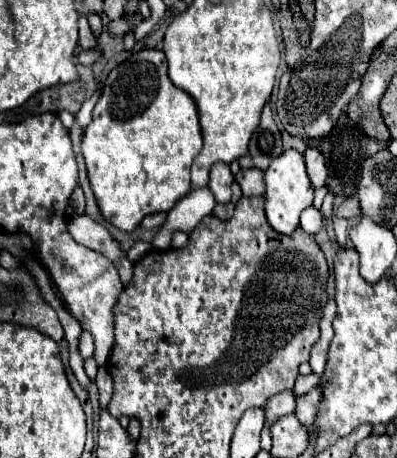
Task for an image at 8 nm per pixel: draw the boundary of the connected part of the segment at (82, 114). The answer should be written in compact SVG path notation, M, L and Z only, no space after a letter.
M95 93L91 99L87 99L85 103L83 103L83 107L81 107L81 111L77 113L77 117L75 117L75 121L77 121L77 125L81 127L81 129L85 129L89 123L91 123L91 111L93 111L93 107L95 107L95 103L97 103L97 99L99 99L99 93Z

